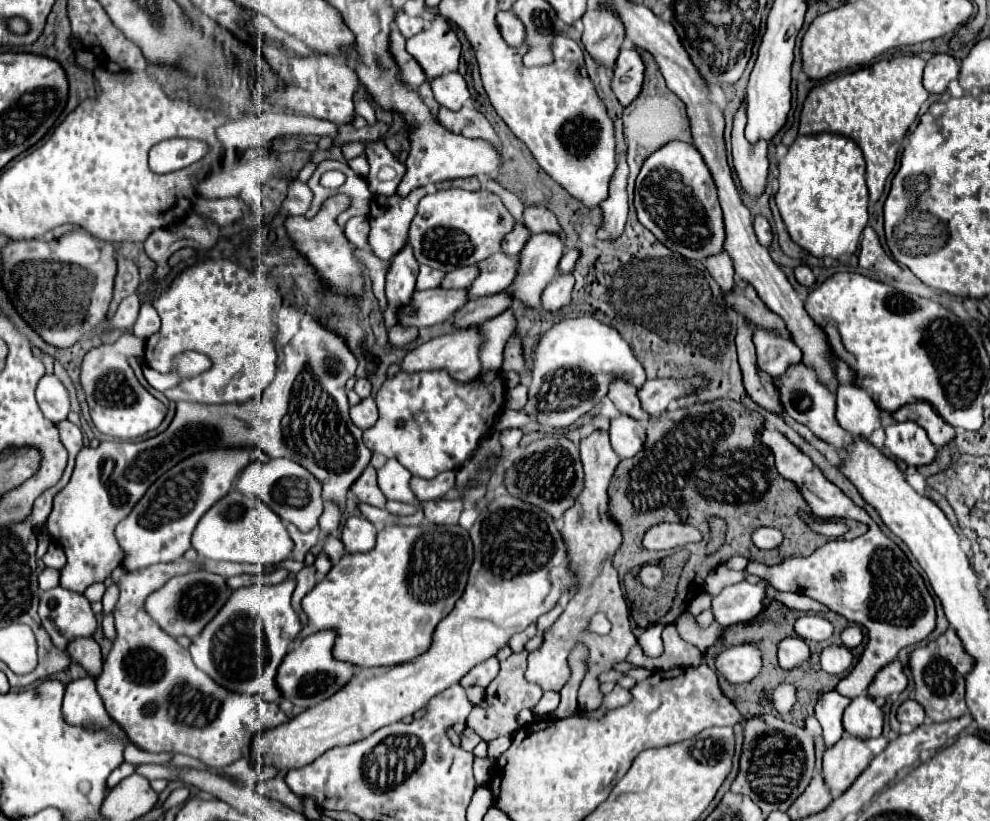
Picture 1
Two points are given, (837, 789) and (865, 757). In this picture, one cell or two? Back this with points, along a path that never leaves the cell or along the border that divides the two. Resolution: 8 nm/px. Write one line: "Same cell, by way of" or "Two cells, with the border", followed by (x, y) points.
Same cell, by way of (838, 776)

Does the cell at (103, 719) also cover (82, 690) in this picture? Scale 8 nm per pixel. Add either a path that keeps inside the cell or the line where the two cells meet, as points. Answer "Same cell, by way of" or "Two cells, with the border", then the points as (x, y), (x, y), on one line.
Same cell, by way of (92, 703)

